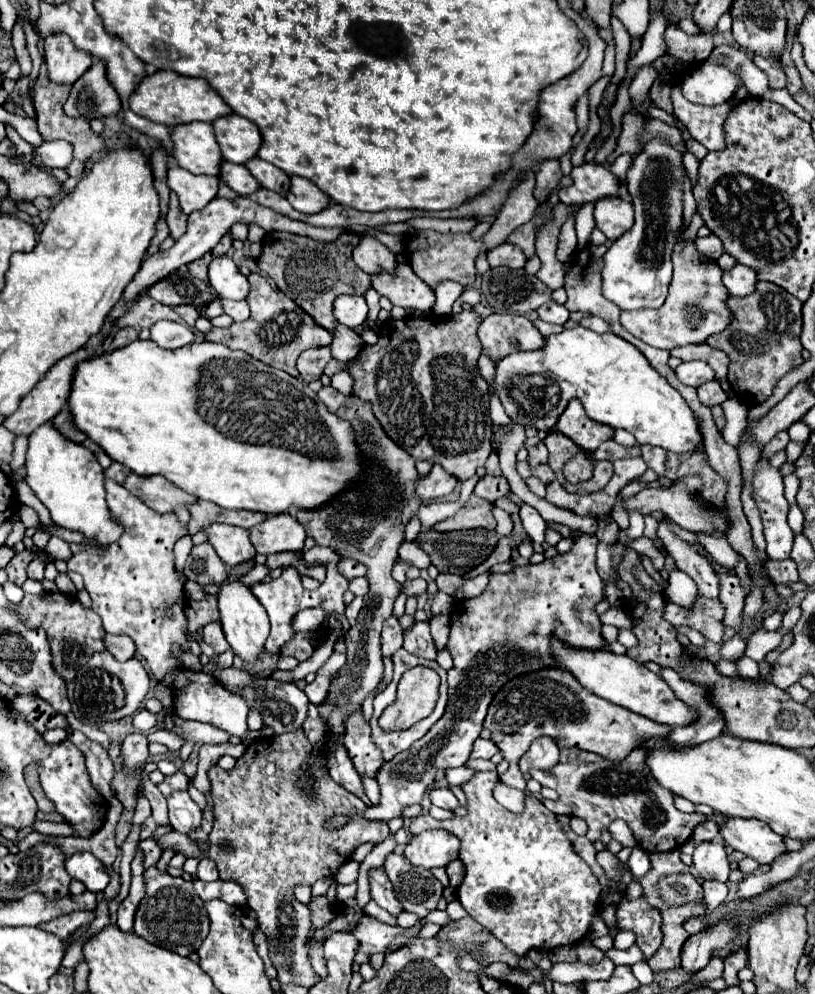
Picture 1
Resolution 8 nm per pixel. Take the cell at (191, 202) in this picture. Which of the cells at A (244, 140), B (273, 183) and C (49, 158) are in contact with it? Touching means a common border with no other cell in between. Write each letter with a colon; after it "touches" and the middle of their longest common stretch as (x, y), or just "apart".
A: apart
B: apart
C: apart

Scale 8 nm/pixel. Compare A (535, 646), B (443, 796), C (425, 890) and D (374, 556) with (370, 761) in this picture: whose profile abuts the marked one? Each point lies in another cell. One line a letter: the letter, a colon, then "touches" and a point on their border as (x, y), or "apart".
A: touches (379, 769)
B: apart
C: apart
D: touches (347, 718)

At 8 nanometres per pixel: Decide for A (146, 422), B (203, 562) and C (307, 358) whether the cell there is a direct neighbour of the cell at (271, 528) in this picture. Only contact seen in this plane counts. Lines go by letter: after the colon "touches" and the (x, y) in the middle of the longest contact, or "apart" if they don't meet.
A: touches (279, 514)
B: apart
C: apart

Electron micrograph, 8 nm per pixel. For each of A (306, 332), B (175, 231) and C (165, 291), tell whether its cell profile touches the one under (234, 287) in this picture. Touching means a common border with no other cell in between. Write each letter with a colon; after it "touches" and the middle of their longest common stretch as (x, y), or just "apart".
A: touches (249, 287)
B: apart
C: touches (213, 288)

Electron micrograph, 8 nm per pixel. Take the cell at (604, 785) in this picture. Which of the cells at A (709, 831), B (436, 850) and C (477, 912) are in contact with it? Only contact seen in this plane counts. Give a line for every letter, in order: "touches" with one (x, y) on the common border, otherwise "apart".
A: touches (697, 825)
B: apart
C: touches (546, 807)

